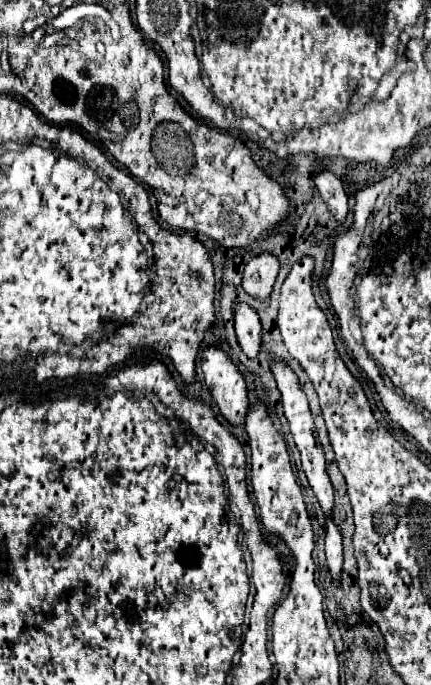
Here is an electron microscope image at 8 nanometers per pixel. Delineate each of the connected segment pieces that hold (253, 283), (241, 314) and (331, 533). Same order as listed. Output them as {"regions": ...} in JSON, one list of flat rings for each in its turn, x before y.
{"regions":[[[261,252,255,258,251,258,243,270,245,292,261,300,267,300,271,294,273,282,277,278,277,270,279,270,279,260,271,252]],[[233,302,233,322,243,352,255,358,261,350,261,322,257,312,245,302]],[[329,518,327,520,327,534,325,534,325,552,327,552,327,566,331,576,337,580,341,576,341,564,343,564,343,544,341,544,341,532,337,524]]]}

